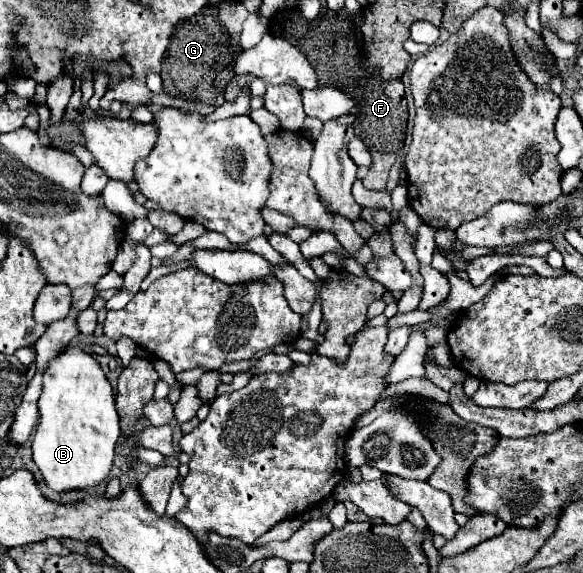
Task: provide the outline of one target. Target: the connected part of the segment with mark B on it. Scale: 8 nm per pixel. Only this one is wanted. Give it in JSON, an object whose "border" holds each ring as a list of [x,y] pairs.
{"border":[[[79,345],[67,347],[57,353],[43,371],[43,391],[39,397],[39,425],[33,437],[33,461],[41,469],[45,483],[55,491],[99,485],[111,471],[119,433],[121,427],[115,409],[115,391],[93,353],[85,351]]]}

